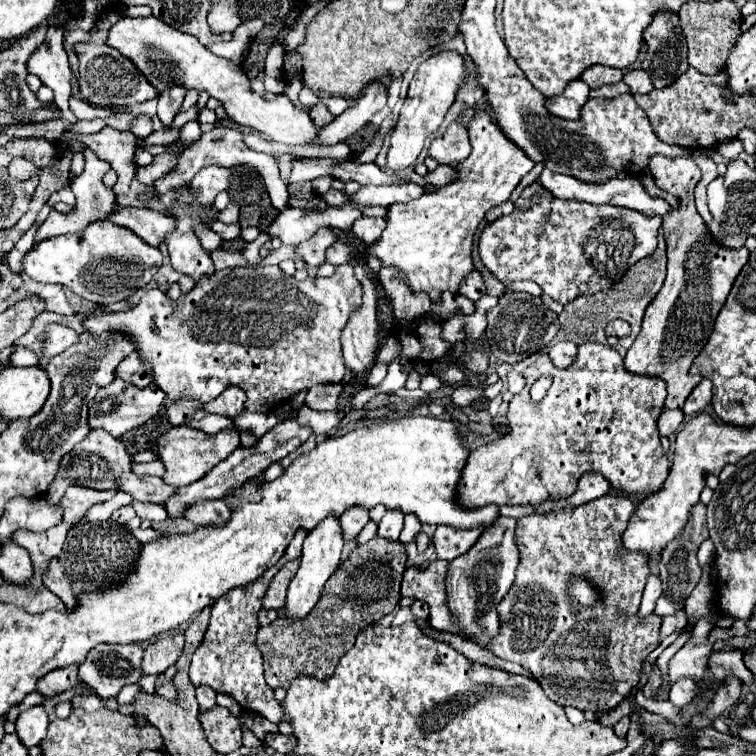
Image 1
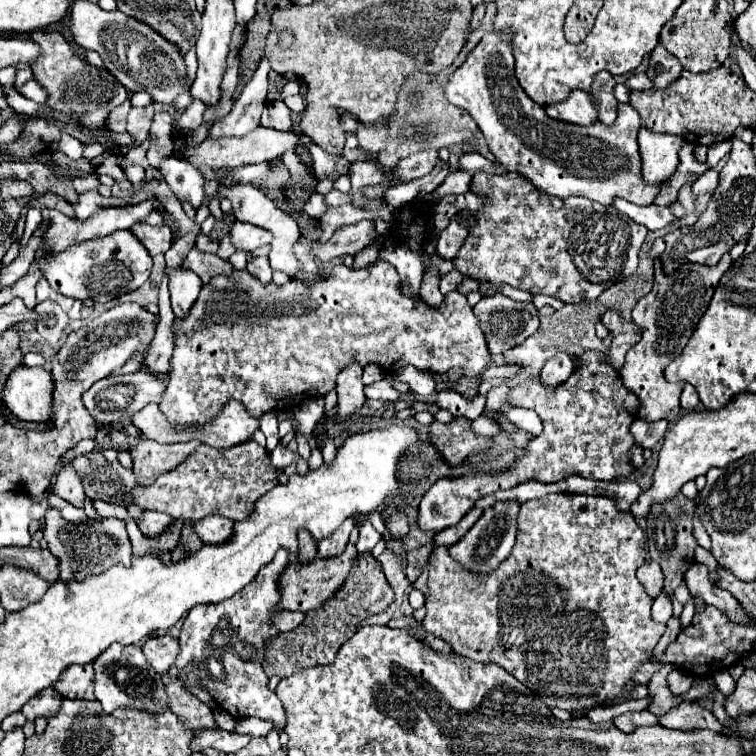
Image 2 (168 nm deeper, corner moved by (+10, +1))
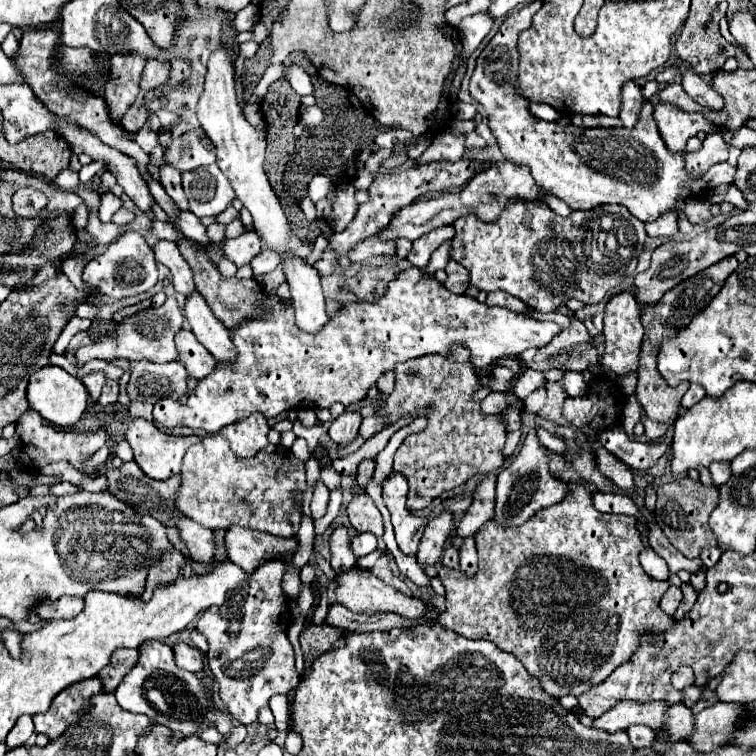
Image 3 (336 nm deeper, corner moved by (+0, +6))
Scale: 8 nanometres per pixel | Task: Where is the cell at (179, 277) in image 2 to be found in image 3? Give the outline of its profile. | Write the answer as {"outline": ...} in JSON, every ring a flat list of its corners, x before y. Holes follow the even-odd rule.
{"outline":[[193,292,185,304,187,326,195,338,211,352,219,362,235,362,235,344,231,342,231,332,211,314,205,298]]}

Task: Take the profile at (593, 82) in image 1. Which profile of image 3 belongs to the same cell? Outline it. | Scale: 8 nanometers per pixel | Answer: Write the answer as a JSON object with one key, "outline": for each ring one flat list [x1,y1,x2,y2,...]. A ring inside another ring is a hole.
{"outline":[[625,82,621,96,623,96,623,108,621,108,619,118,623,120,625,128,633,128,639,120,641,106,643,106,645,98,641,94,641,88,635,82]]}

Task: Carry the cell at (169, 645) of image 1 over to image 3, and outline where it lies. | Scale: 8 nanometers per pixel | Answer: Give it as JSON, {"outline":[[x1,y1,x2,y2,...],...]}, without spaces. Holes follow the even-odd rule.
{"outline":[[179,642,173,646,175,652,175,662,179,668,189,670,189,672,203,672,205,670,205,662,203,662,203,654,197,648,191,648,185,642]]}

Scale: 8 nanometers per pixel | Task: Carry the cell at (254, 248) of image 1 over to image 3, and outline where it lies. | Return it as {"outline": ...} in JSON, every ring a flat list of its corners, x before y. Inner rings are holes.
{"outline":[[179,212,177,214,177,228,191,240,195,242,209,242,207,234,205,234,205,226,201,224,201,220,191,214,191,212]]}

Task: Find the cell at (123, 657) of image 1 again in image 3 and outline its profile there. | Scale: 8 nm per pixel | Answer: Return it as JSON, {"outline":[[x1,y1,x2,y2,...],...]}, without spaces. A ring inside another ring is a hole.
{"outline":[[153,640,153,642,145,642,139,648,139,660,137,660,135,668,123,678,123,682,115,690,115,698,123,710,145,714,145,716,153,718,155,722,165,724,175,732,181,732,183,736,199,734,209,726,215,726,219,730,219,734,225,736,233,728,231,716,221,706,211,702,209,690,203,684,203,680,193,672,177,668,173,648,165,642],[199,682,201,682,201,686,199,686],[167,698,169,698,169,702,167,702],[197,698,199,698,199,704,197,704]]}

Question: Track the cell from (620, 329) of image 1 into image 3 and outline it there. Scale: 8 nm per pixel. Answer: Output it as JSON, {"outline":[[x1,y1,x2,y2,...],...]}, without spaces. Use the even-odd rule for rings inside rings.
{"outline":[[623,290,615,294,607,306,605,306,605,318,603,318,603,336,605,336,605,352,601,358,601,366,605,372,615,372,617,376,629,374,637,370,639,364,639,350,643,340,643,326,641,326,641,314,635,296,629,290]]}

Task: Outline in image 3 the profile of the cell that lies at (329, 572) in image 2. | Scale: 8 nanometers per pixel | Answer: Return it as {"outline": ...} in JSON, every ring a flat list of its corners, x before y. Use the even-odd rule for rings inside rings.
{"outline":[[353,568,353,570,345,572,345,574,339,574,335,578,335,582,337,582,339,604,353,610,353,612,363,612,363,614,369,614,369,616,377,614,377,612,395,612,395,614,399,614,403,618,409,618,409,620,423,618,429,612,429,606,423,600,401,594,393,586,389,586,383,580,379,580,377,576,373,576,371,572,361,572,361,570]]}

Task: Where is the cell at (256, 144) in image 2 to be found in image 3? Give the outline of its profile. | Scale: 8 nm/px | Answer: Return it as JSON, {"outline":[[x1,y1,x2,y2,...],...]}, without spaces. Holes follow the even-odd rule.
{"outline":[[201,128,175,138,169,148,165,148,161,158,161,166,169,164,181,172,189,172,211,162,215,162,215,148]]}

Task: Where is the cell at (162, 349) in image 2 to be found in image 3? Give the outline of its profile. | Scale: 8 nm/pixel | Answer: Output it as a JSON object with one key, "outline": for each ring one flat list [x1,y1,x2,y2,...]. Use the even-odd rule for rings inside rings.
{"outline":[[181,330,177,334,175,342,177,342,177,350,179,350,179,362,185,364,187,372,193,378,197,378,197,380,207,378,207,374,211,374,211,370,215,370,215,358,211,358,207,348,197,342,193,332]]}

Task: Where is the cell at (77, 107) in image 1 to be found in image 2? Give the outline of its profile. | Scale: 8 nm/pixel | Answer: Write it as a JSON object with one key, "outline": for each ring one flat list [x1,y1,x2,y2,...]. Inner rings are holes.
{"outline":[[31,79,29,83,25,83,25,85,23,85,23,89,21,89,21,93,23,93,23,95,27,95,31,101,35,101,35,103,39,103,39,105,47,103,47,97,49,97,49,95,47,95,47,91,35,83,35,79]]}

